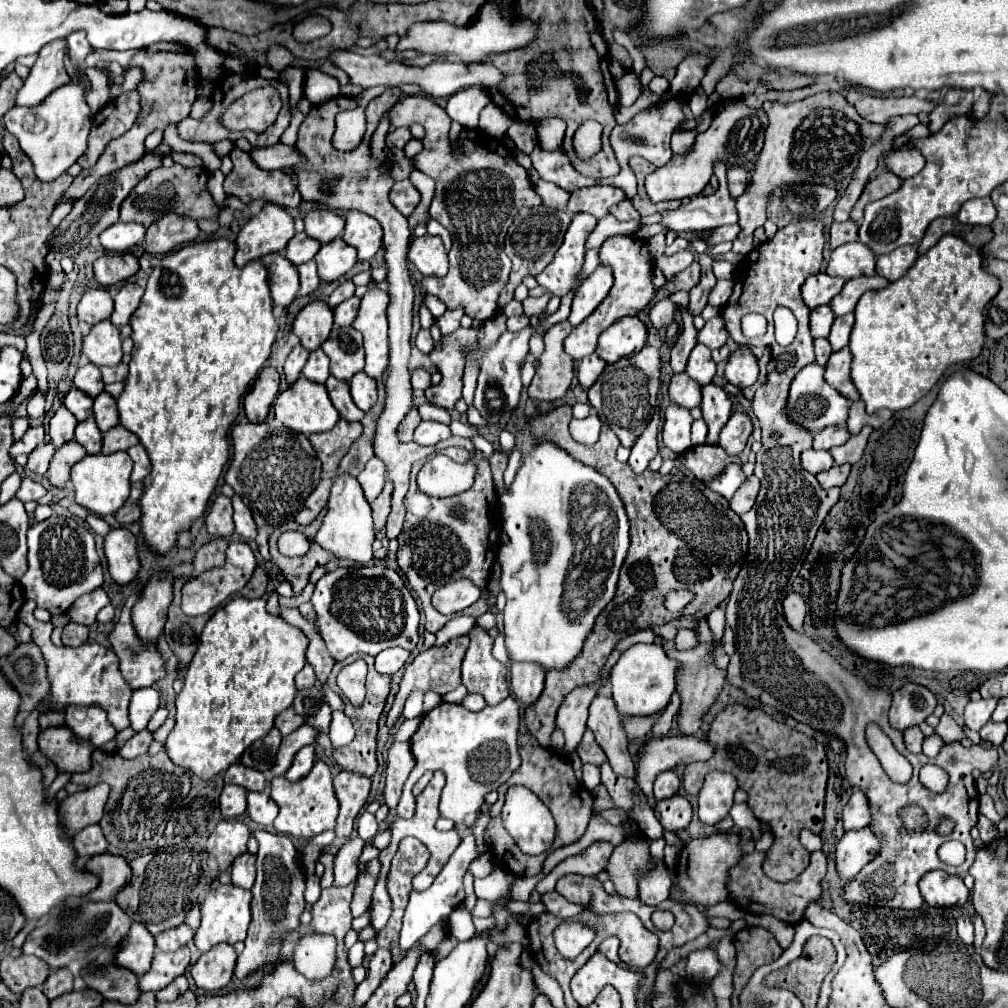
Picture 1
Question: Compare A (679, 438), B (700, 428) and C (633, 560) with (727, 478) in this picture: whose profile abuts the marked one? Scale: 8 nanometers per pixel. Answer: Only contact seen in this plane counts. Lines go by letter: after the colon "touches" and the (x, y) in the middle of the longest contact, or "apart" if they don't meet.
A: apart
B: apart
C: touches (717, 492)

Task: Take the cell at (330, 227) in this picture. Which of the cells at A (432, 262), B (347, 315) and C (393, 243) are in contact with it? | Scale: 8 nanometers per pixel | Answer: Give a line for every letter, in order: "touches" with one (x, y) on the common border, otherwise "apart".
A: apart
B: apart
C: touches (326, 208)

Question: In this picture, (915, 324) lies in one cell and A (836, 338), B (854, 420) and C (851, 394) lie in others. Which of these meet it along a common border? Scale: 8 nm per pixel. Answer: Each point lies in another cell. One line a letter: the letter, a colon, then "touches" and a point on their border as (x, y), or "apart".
A: touches (851, 329)
B: touches (865, 407)
C: touches (849, 373)

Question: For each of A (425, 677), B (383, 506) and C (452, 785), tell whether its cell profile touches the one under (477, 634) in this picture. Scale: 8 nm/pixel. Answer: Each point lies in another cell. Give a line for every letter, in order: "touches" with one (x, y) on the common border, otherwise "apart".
A: touches (463, 657)
B: apart
C: touches (499, 701)

